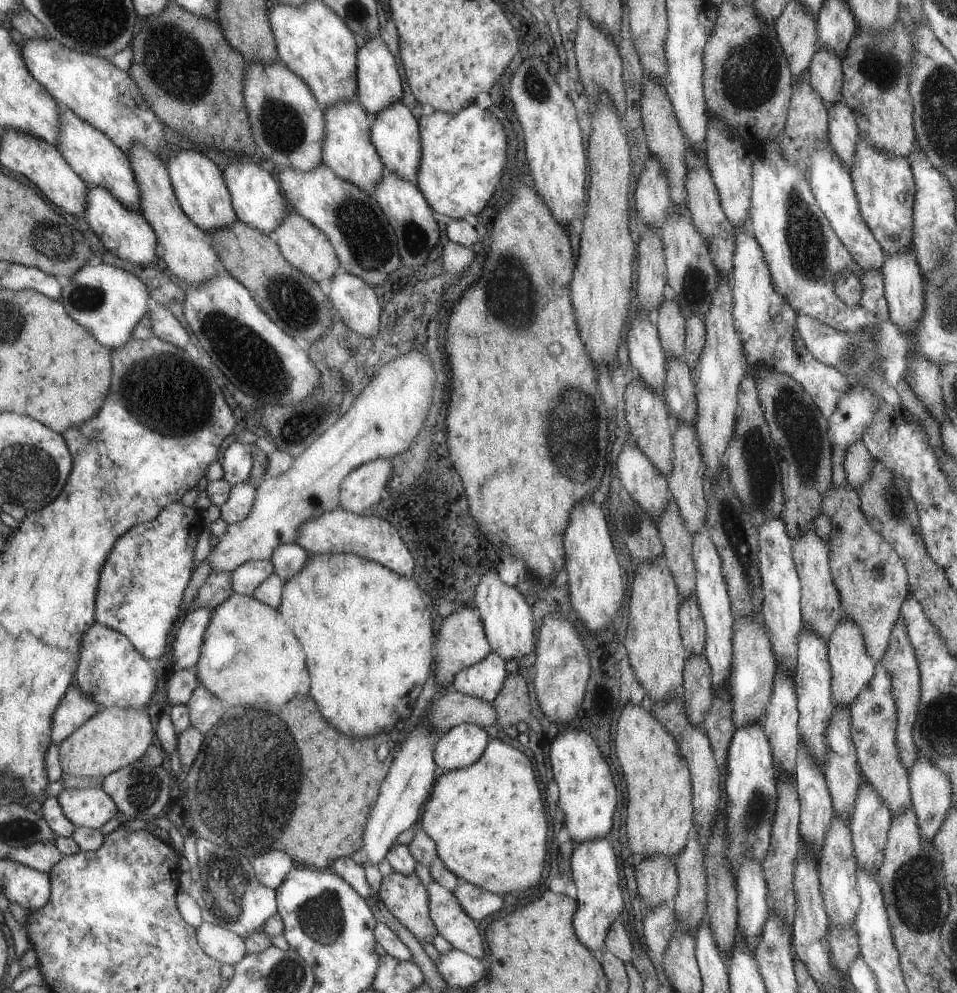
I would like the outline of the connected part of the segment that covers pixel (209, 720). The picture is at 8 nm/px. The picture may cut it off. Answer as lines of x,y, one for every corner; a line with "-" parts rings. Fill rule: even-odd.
199,684
192,692
192,697
186,702
190,726
204,736
206,732
220,719
225,708
218,698
215,698
203,685

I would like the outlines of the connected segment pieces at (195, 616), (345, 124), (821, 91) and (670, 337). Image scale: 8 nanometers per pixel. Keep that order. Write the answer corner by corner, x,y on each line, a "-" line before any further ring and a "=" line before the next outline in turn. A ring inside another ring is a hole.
207,607
191,608
186,612
172,640
171,656
174,671
195,666
212,614
213,609
=
356,95
351,101
336,102
323,110
324,113
324,140
323,161
347,182
353,183
366,193
373,193
377,181
382,177
381,159
377,156
376,147
369,142
369,122
365,112
359,108
=
818,49
808,66
807,80
813,90
831,106
842,98
843,70
841,58
835,53
=
666,293
665,300
654,311
654,321
660,345
663,351
672,358
683,358
683,316
678,304
669,298

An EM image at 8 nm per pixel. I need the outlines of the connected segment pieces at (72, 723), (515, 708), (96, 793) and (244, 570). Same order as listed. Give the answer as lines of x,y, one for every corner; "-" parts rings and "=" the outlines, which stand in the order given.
76,686
71,687
57,706
57,714
53,716
53,743
61,744
101,710
95,700
83,694
=
515,672
505,678
504,688
491,701
497,714
497,727
513,726
524,720
529,712
529,696
522,672
=
103,785
95,787
63,788
59,794
65,814
77,827
99,829
111,818
121,818
121,812
=
269,559
245,561
230,572
232,592
251,597
255,588
272,572
273,566

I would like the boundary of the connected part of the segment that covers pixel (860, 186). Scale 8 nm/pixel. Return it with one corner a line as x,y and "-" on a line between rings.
860,137
850,170
860,214
876,241
880,243
884,254
894,255
911,248
912,204
915,200
916,185
908,159
893,159
891,155
878,151
868,139

